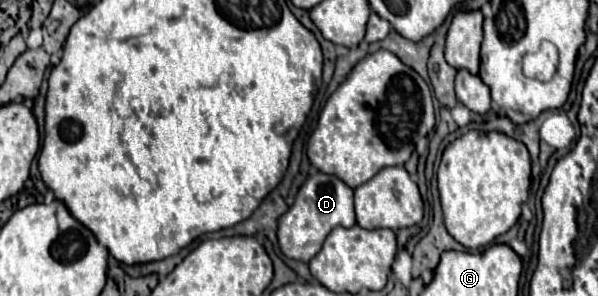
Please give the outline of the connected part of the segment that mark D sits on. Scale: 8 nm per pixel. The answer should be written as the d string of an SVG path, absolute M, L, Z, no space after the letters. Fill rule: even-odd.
M314 172L298 190L296 200L288 208L288 212L284 212L278 218L278 244L282 254L298 262L310 262L322 248L332 228L354 226L356 218L354 218L352 196L354 196L354 190L348 188L340 178L324 172Z

